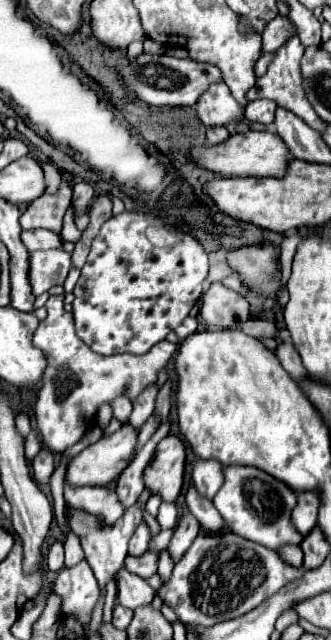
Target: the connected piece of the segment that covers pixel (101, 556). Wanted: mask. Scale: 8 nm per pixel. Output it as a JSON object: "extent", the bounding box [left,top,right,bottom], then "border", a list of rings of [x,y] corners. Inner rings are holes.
{"extent":[69,488,151,590],"border":[[[145,488],[143,494],[139,496],[139,502],[131,508],[125,510],[125,514],[115,522],[115,526],[109,526],[107,522],[103,522],[99,516],[95,514],[85,514],[83,510],[73,510],[69,506],[69,526],[71,526],[71,532],[75,536],[79,536],[81,540],[81,546],[83,546],[83,552],[85,552],[85,560],[89,562],[97,582],[99,582],[99,588],[105,590],[105,584],[115,576],[115,572],[123,566],[123,560],[127,556],[127,544],[129,544],[129,538],[133,536],[133,530],[141,524],[141,510],[139,506],[147,502],[147,498],[151,496],[149,489]]]}

